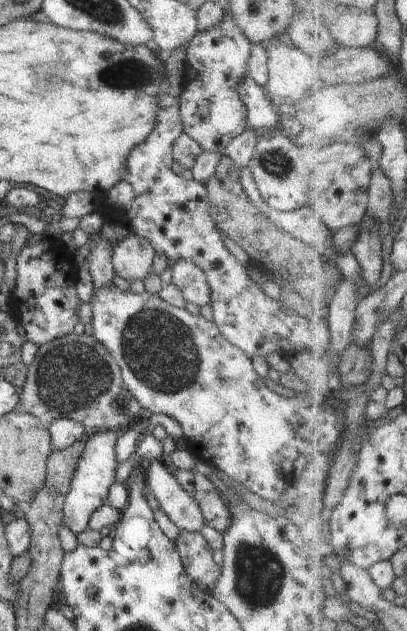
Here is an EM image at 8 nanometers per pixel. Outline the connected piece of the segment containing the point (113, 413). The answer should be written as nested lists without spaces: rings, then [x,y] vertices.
[[[73,333],[39,346],[35,361],[27,367],[27,370],[26,382],[22,387],[16,409],[37,417],[45,427],[48,427],[51,421],[66,417],[71,421],[82,423],[86,430],[109,428],[121,431],[139,418],[142,407],[125,389],[121,371],[111,353],[94,336]]]

